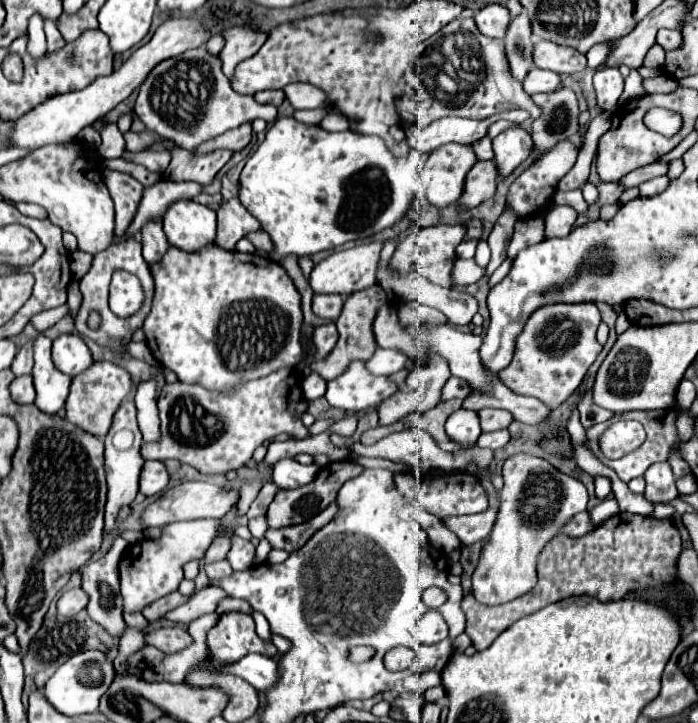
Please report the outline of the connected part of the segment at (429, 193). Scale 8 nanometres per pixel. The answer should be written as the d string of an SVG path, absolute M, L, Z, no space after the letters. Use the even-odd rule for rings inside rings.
M446 143L434 149L420 171L426 199L436 207L450 207L464 195L466 175L478 161L472 145Z

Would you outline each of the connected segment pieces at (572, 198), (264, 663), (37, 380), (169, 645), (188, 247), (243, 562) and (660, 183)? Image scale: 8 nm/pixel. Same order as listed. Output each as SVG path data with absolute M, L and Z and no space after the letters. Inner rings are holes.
M574 189L574 191L556 191L552 201L556 205L568 205L568 207L574 207L578 213L584 213L588 209L584 197L582 197L582 191L580 189Z
M250 653L250 655L242 657L238 663L224 667L222 671L234 673L234 675L246 679L250 685L254 685L262 693L268 693L280 679L276 661L270 657L264 657L260 653Z
M38 335L34 339L34 387L36 387L36 401L34 405L40 407L44 413L58 413L68 397L72 377L60 373L52 359L50 359L52 341L46 335Z
M160 627L156 631L146 633L146 645L160 649L164 655L172 655L180 649L186 649L192 643L192 637L186 633L184 627Z
M190 199L170 205L162 217L162 225L168 243L186 253L196 253L216 241L216 213Z
M232 535L232 549L228 551L226 559L230 561L234 571L246 571L252 567L254 561L254 545L250 541Z
M660 175L660 177L656 177L656 179L650 179L650 181L646 181L646 183L642 183L638 189L640 189L640 195L656 195L656 193L662 193L666 187L668 187L668 183L670 183L670 179L668 179L668 175Z

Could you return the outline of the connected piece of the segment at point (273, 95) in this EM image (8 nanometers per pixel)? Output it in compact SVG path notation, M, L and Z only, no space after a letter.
M260 91L254 95L254 99L258 103L270 103L270 105L280 105L284 101L284 93L282 91Z

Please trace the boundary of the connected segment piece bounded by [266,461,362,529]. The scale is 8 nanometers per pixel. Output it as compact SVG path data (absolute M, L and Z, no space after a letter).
M334 461L332 465L326 465L324 469L320 469L320 475L316 475L316 481L296 487L296 489L278 489L274 501L270 503L266 521L268 527L272 529L280 529L280 527L290 527L290 525L298 525L304 521L310 521L312 517L316 517L316 513L324 511L338 495L340 485L344 485L348 479L356 477L362 473L362 467L350 461Z

